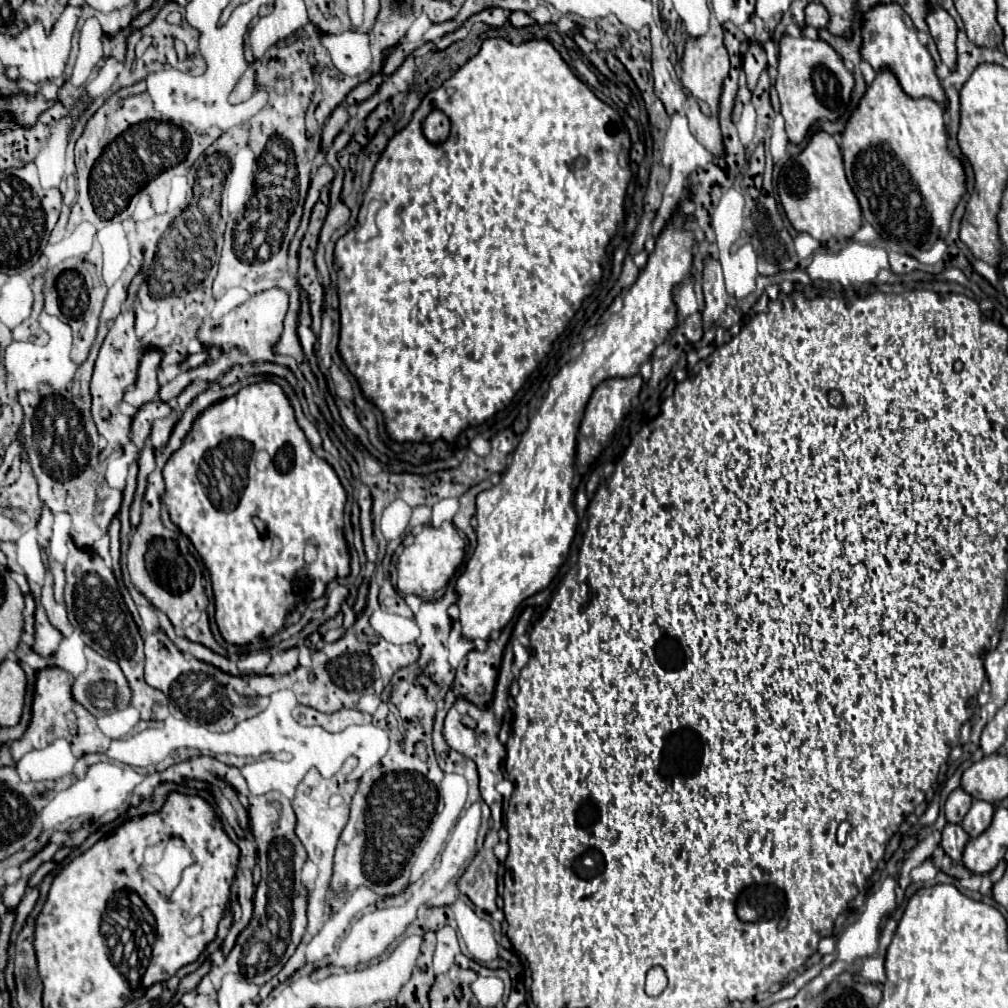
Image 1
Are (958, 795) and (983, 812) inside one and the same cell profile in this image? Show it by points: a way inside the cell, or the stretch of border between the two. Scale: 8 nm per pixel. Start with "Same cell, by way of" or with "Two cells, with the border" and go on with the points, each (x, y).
Two cells, with the border (961, 824), (963, 822), (963, 819), (965, 818), (965, 815), (969, 812), (969, 809), (971, 808), (971, 805), (973, 804), (974, 800)

